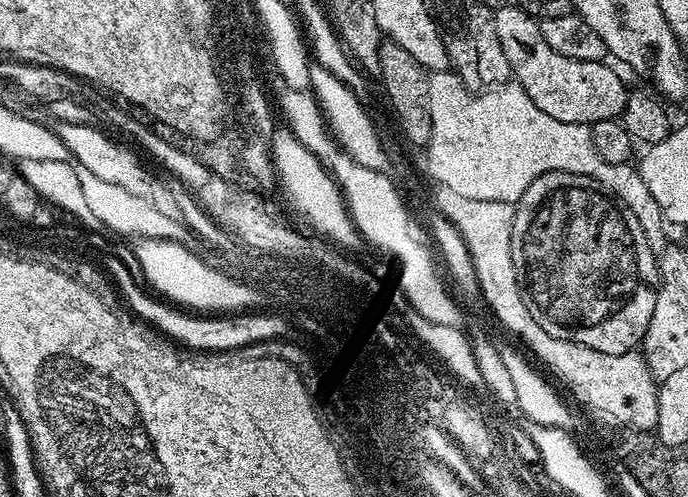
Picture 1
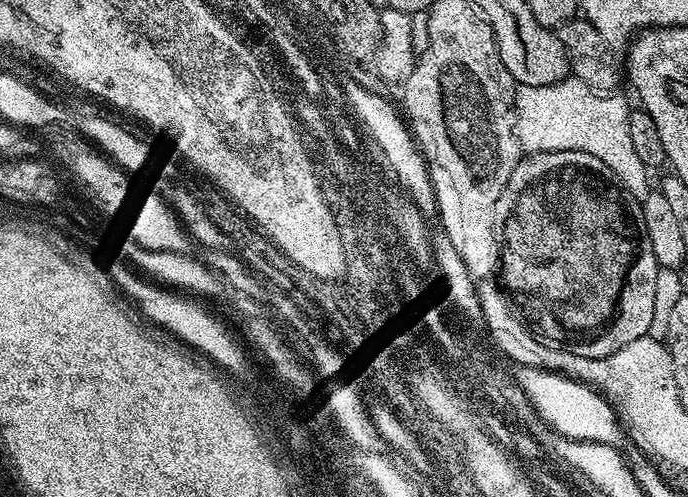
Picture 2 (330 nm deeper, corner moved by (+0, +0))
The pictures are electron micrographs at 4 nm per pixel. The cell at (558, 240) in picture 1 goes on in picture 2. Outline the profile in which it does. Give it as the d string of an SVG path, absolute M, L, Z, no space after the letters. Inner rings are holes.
M574 150L534 152L525 155L518 162L518 166L514 166L514 174L510 174L510 182L506 182L494 206L492 231L496 233L496 243L500 245L498 276L502 281L503 291L520 323L525 325L540 344L558 350L570 350L570 354L582 354L582 358L606 358L622 350L622 346L630 346L630 342L648 335L650 322L654 322L654 282L658 282L658 270L661 267L654 258L650 234L646 234L641 201L624 189L624 185L610 170L610 166L606 166L606 162L598 162L594 154Z

